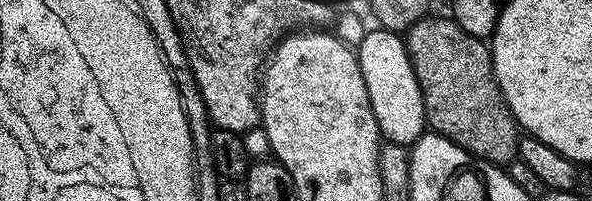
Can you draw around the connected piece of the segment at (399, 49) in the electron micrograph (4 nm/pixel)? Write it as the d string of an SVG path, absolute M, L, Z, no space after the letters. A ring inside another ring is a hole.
M375 27L365 33L364 41L357 48L357 56L380 134L393 145L414 145L416 139L423 136L428 123L421 87L413 71L411 56L407 54L406 40L398 33Z

